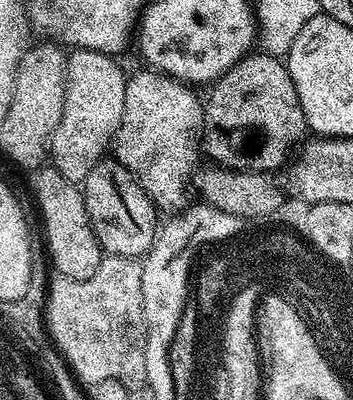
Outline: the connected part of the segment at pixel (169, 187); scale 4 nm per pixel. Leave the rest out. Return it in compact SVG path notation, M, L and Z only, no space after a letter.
M144 70L127 77L125 111L121 115L121 123L115 132L113 157L135 176L136 183L143 188L145 195L149 195L149 199L160 214L175 215L188 208L187 189L189 193L189 182L200 164L204 102L195 94L198 92L184 82L160 73L158 70Z

